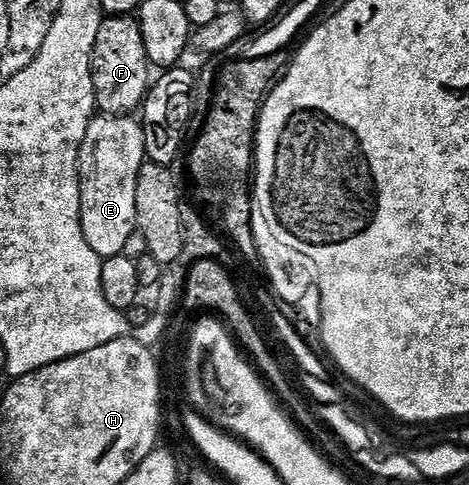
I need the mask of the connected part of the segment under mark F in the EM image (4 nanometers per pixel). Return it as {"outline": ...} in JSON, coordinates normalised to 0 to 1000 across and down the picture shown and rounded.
{"outline":[[[237,33],[217,39],[211,78],[198,105],[198,175],[209,225],[284,227],[309,212],[322,179],[322,134],[313,95],[305,95],[301,43],[284,33]]]}

